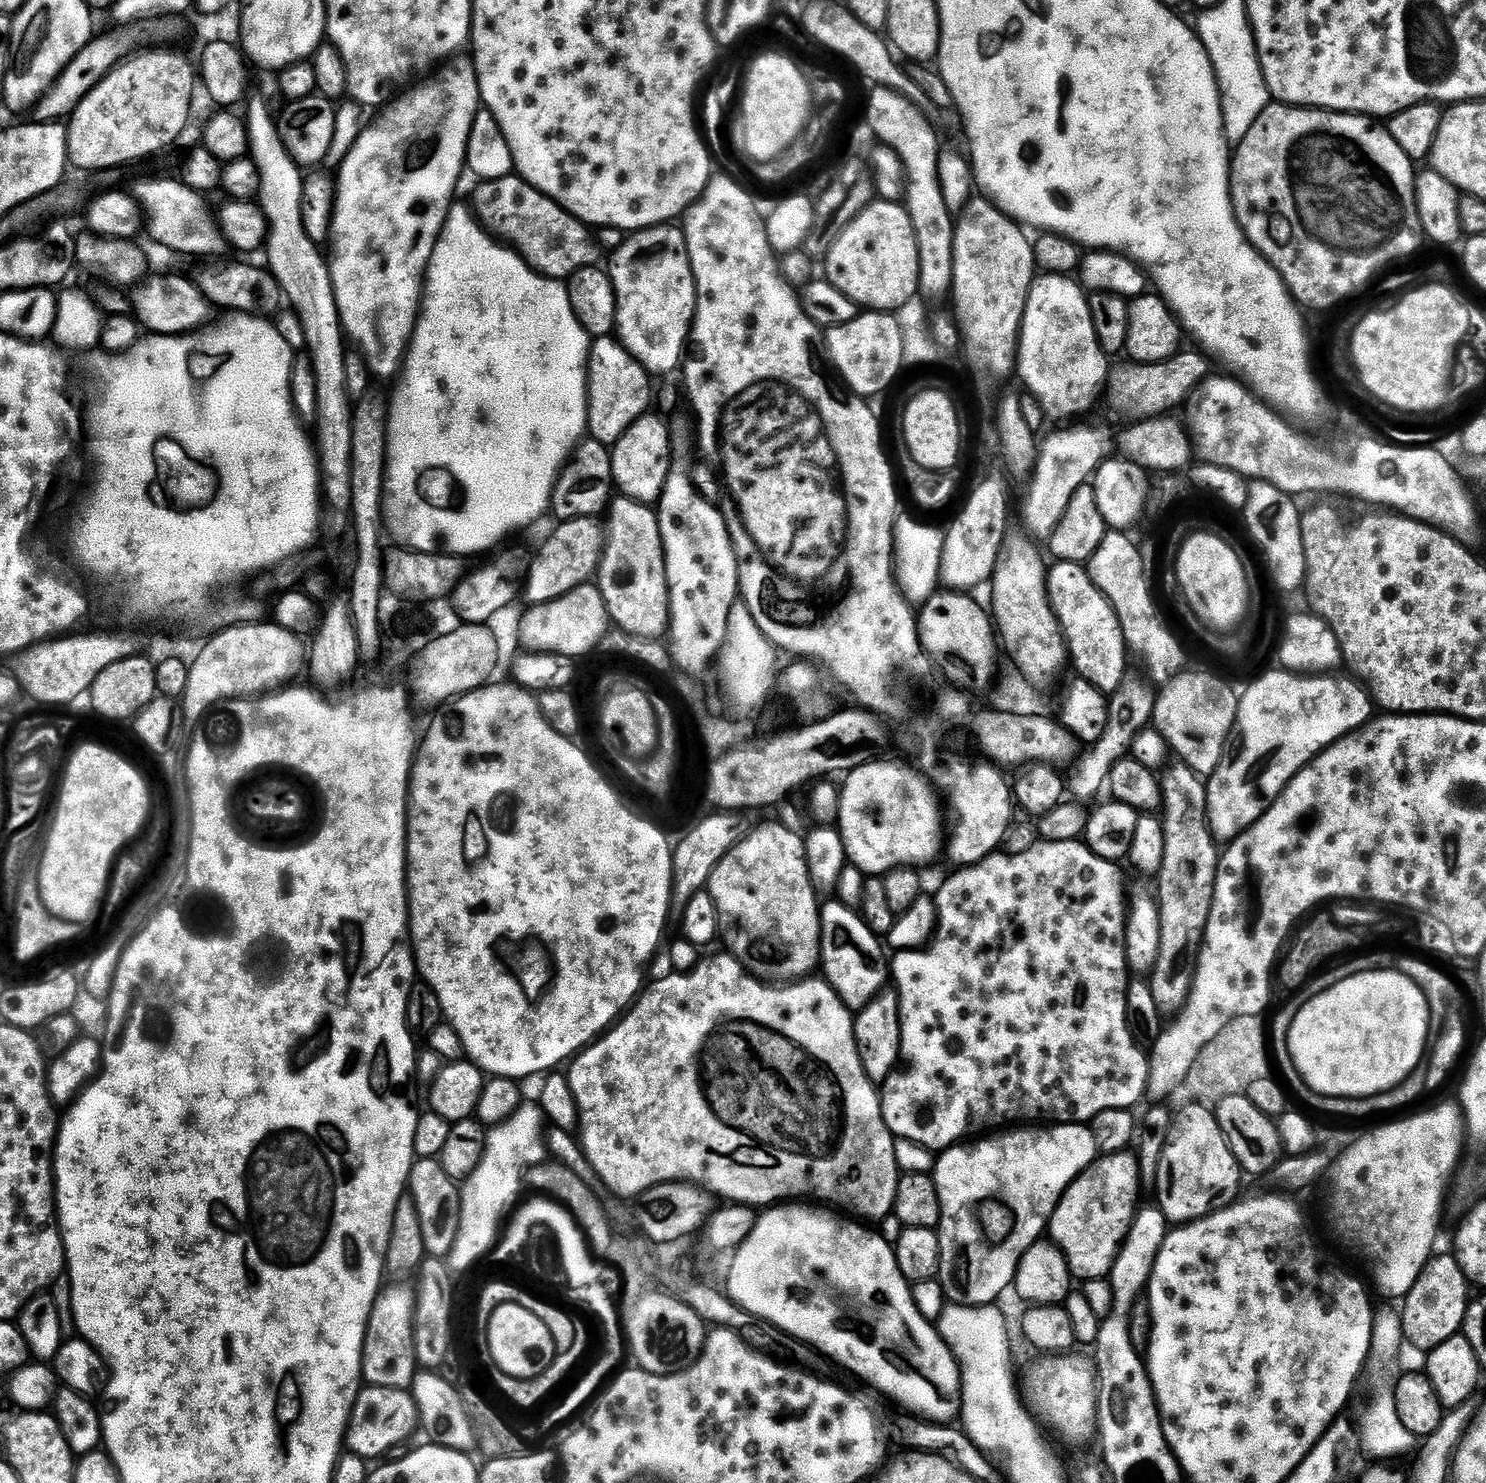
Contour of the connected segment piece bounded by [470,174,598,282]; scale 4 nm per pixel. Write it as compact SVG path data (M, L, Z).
M519 174L497 180L485 180L475 186L476 193L473 194L472 200L470 199L470 208L476 220L479 221L480 227L497 241L511 246L541 276L564 282L578 270L591 268L597 263L598 245L589 225L574 218L562 206L558 206L558 202L554 202L549 196L527 184Z

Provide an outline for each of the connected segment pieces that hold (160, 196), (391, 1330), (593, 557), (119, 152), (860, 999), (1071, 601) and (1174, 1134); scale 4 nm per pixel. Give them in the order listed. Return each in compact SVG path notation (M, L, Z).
M183 179L176 180L144 180L134 189L136 201L144 210L146 217L146 232L153 240L168 248L169 253L181 252L184 256L220 256L224 251L229 251L230 245L220 231L220 225L214 212L208 209L208 204L203 195L195 192L190 186L184 184Z
M388 1288L383 1289L382 1295L377 1298L376 1305L372 1307L372 1313L368 1319L368 1333L364 1339L364 1374L363 1379L367 1381L373 1388L402 1388L405 1390L411 1389L412 1379L416 1377L418 1371L418 1365L416 1362L416 1347L414 1346L414 1330L412 1325L416 1319L416 1298L413 1289L408 1288Z
M578 518L565 520L555 525L557 528L548 536L548 541L540 548L536 561L530 564L526 572L526 596L528 592L529 605L545 604L551 600L562 598L570 590L589 583L600 571L600 559L604 557L606 532L601 521L596 518Z
M144 52L133 55L131 58L124 61L123 64L118 65L112 69L112 72L103 80L98 82L98 86L94 86L94 90L90 90L90 94L86 94L80 105L72 113L70 119L67 121L66 127L68 130L68 158L73 169L85 168L88 172L103 173L105 170L120 170L123 164L132 164L135 160L144 160L147 156L152 156L155 152L160 152L163 148L168 148L171 144L175 145L180 139L182 130L189 127L192 116L192 87L197 87L198 76L192 68L188 65L188 60L184 56L179 56L176 52Z
M832 898L820 910L820 958L822 976L830 987L842 998L842 1002L853 1010L869 1004L885 991L890 980L890 960L886 955L881 937L868 929L863 915L853 908L847 908L839 899Z
M1056 562L1047 569L1048 597L1052 603L1054 614L1058 618L1060 628L1064 631L1064 642L1068 646L1071 667L1076 667L1079 679L1089 680L1099 692L1114 694L1120 688L1128 669L1128 656L1130 649L1124 642L1124 631L1118 622L1118 614L1110 606L1110 602L1094 586L1087 567L1082 564L1065 564Z
M1188 1102L1183 1106L1185 1108L1180 1113L1178 1111L1175 1113L1172 1128L1166 1138L1166 1146L1154 1165L1157 1200L1155 1203L1167 1223L1172 1226L1183 1226L1192 1223L1193 1220L1201 1220L1211 1212L1228 1207L1241 1195L1239 1192L1242 1169L1234 1158L1230 1146L1226 1146L1226 1138L1218 1126L1215 1111L1211 1107L1195 1102Z

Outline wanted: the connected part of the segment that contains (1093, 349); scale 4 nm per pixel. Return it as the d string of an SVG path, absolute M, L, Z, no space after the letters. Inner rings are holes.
M1041 275L1039 278L1032 281L1032 289L1028 295L1026 302L1026 310L1024 311L1024 325L1020 327L1020 342L1018 345L1018 376L1024 379L1024 384L1031 396L1040 403L1041 410L1045 417L1053 416L1056 420L1068 420L1071 416L1080 415L1096 398L1096 395L1101 395L1102 389L1105 387L1110 375L1110 367L1108 368L1109 353L1102 350L1102 346L1098 342L1098 334L1094 334L1094 322L1090 318L1090 306L1088 305L1088 296L1085 289L1081 287L1075 279L1067 276L1049 276Z

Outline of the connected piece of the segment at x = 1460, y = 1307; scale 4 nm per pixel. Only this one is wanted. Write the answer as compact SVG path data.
M1433 1255L1428 1265L1407 1296L1403 1297L1404 1308L1399 1309L1400 1326L1404 1331L1404 1339L1413 1344L1421 1354L1427 1354L1433 1348L1442 1346L1446 1338L1454 1338L1464 1327L1466 1310L1470 1299L1470 1285L1460 1268L1455 1255Z

